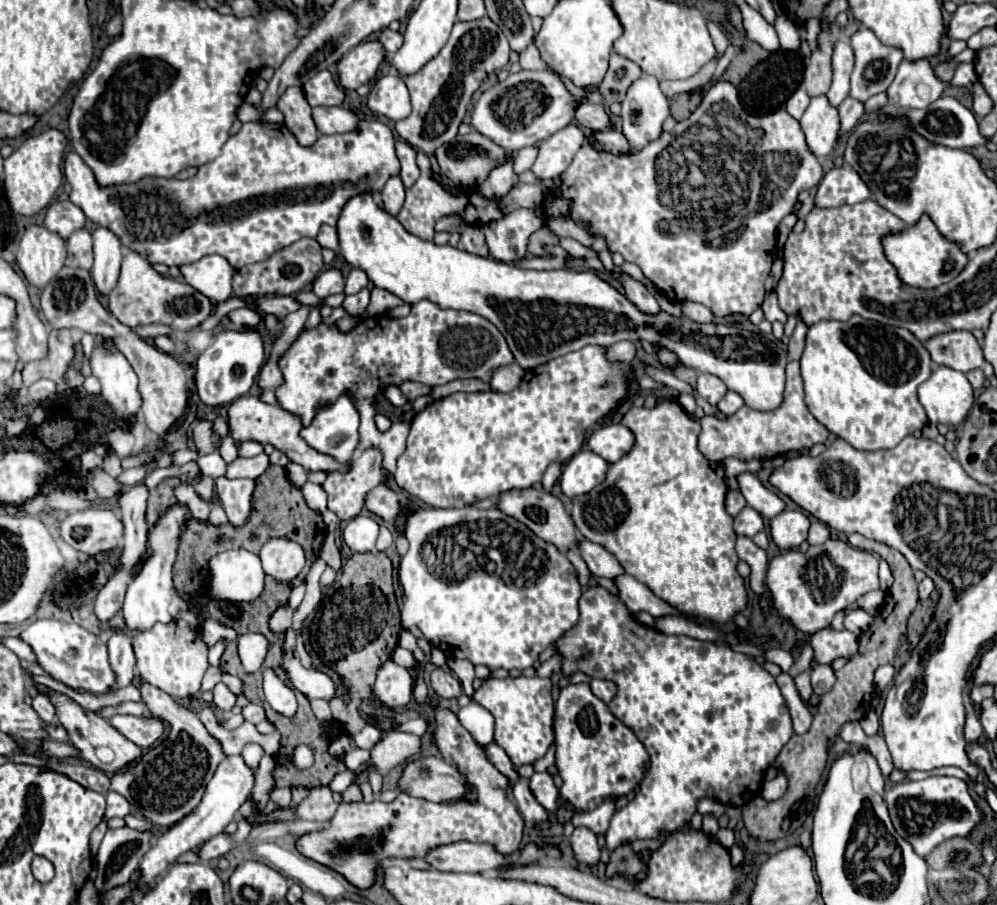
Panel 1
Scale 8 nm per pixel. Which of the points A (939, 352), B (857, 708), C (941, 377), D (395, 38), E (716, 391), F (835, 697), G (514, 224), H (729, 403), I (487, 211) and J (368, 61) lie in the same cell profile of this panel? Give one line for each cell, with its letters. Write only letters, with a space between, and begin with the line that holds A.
A
B F
C
D
E
G
H
I
J

